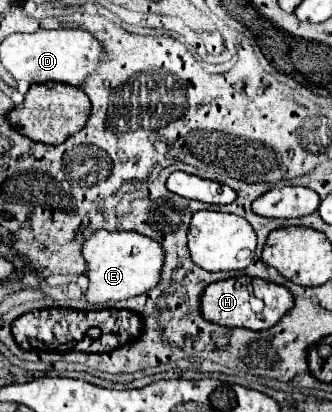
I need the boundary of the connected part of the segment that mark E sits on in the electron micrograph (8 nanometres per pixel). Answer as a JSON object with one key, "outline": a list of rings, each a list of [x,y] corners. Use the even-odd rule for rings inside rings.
{"outline":[[[97,230],[93,232],[81,246],[83,260],[87,264],[85,276],[89,278],[89,286],[83,298],[91,304],[107,302],[107,300],[125,300],[147,292],[157,286],[161,264],[163,264],[163,248],[161,244],[147,240],[137,232],[125,230]]]}

